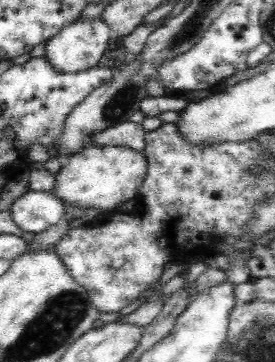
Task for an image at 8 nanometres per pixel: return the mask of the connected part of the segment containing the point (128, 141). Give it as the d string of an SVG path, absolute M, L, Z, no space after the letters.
M128 121L120 127L107 128L103 131L94 133L94 138L86 147L125 145L131 149L137 149L140 150L141 153L144 153L145 133L147 132L148 131L143 128L143 125Z

